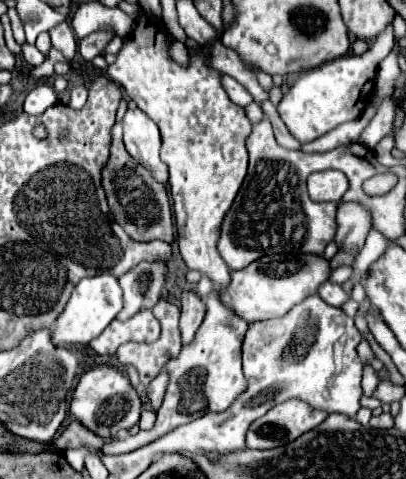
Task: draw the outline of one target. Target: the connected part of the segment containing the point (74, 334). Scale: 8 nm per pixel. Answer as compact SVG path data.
M99 274L93 278L83 278L75 286L63 312L57 316L55 326L51 328L51 342L57 346L89 344L95 336L99 336L111 324L111 320L115 320L115 316L121 312L121 308L123 308L123 298L121 298L119 280L115 276Z

